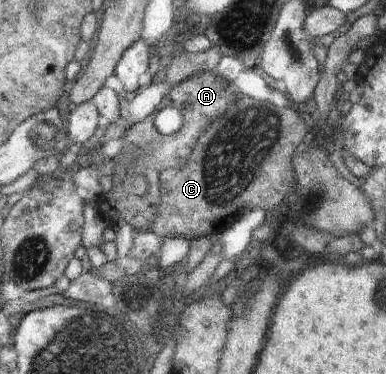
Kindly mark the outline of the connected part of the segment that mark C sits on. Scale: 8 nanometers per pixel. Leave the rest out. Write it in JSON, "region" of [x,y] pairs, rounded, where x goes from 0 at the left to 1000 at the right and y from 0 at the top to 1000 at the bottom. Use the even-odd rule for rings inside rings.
{"region":[[[624,254],[567,318],[557,318],[521,356],[500,404],[469,452],[438,449],[412,465],[415,500],[407,513],[412,551],[404,580],[383,612],[415,636],[464,631],[490,644],[516,634],[575,623],[640,564],[681,556],[697,564],[728,543],[762,468],[759,412],[775,398],[793,356],[793,334],[780,310],[749,278],[725,289],[692,270],[663,267]]]}

